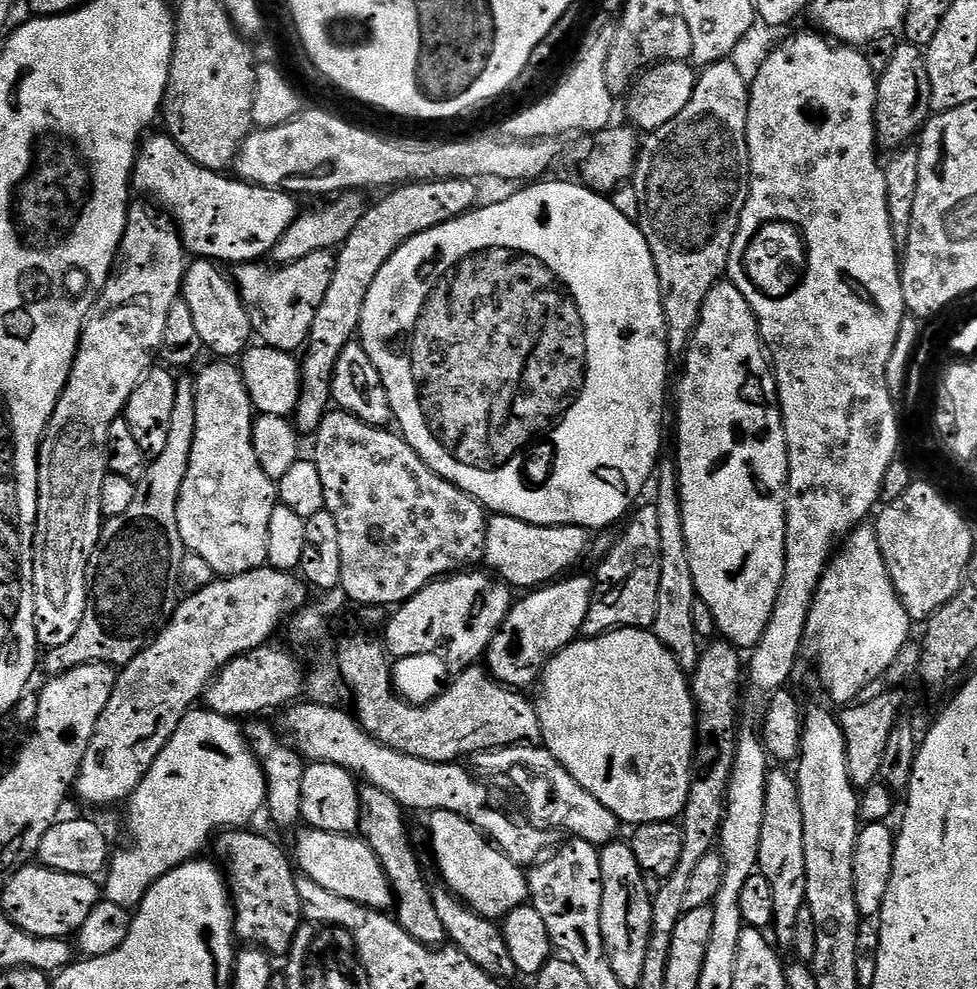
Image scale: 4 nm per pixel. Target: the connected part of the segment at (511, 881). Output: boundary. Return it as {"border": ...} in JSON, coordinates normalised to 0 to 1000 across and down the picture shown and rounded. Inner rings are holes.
{"border":[[[448,819],[437,826],[438,837],[442,840],[442,861],[446,865],[446,874],[450,877],[450,886],[460,902],[463,902],[470,910],[474,910],[480,918],[486,920],[487,925],[495,926],[499,930],[511,931],[521,926],[528,918],[537,917],[541,909],[540,887],[533,875],[527,874],[521,866],[512,860],[499,846],[494,845],[489,838],[477,827],[473,827],[464,821]]]}

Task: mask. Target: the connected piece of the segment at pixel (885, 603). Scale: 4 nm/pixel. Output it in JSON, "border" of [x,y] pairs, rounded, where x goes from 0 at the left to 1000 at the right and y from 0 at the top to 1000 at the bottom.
{"border":[[[885,528],[876,534],[872,539],[863,547],[862,553],[853,561],[843,582],[839,586],[837,597],[833,601],[833,609],[829,613],[829,625],[825,633],[825,647],[829,652],[831,651],[831,663],[835,666],[835,679],[839,683],[839,692],[847,699],[847,704],[853,708],[853,713],[860,712],[859,714],[868,714],[877,707],[876,704],[879,700],[884,700],[892,694],[896,688],[900,689],[905,680],[909,678],[911,669],[915,669],[915,664],[918,663],[919,657],[923,657],[923,653],[927,653],[927,649],[931,646],[929,639],[936,635],[936,629],[927,621],[927,617],[923,613],[920,601],[915,597],[915,588],[911,584],[911,576],[907,572],[907,564],[903,564],[903,552],[899,552],[899,540],[896,533],[892,529]]]}

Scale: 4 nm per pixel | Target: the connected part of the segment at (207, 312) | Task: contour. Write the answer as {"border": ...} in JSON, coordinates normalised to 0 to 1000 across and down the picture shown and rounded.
{"border":[[[198,262],[188,277],[186,302],[190,309],[194,309],[203,342],[207,342],[210,353],[214,357],[217,355],[221,362],[246,362],[259,347],[260,337],[246,294],[242,291],[238,280],[234,276],[232,279],[228,273],[230,274],[224,266],[216,263]]]}

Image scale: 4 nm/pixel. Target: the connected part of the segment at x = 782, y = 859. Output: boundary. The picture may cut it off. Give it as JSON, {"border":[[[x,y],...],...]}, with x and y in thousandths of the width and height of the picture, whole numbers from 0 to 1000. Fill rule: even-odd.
{"border":[[[794,775],[787,780],[784,795],[784,823],[780,827],[780,851],[776,851],[776,882],[788,892],[792,903],[790,938],[793,949],[810,956],[815,948],[817,928],[824,921],[825,904],[825,847],[821,847],[821,811],[817,807],[815,786]]]}

